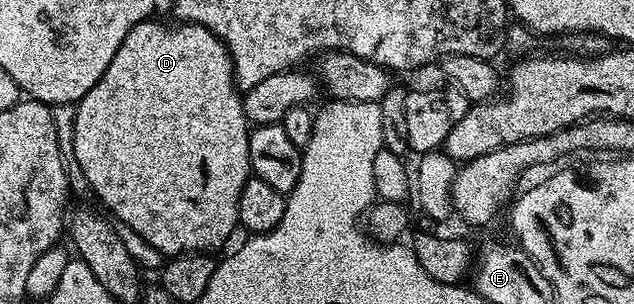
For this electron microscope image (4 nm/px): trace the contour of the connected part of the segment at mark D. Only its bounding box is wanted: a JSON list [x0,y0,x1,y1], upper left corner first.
[73,18,252,258]

